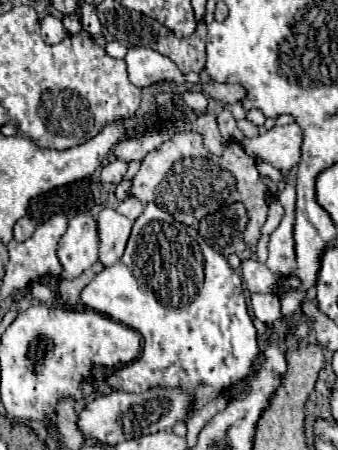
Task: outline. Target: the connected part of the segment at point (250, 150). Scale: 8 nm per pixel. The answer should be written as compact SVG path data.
M296 123L284 127L276 125L270 131L260 133L258 137L242 141L242 147L248 155L260 157L280 171L290 171L300 163L300 145L302 129Z

